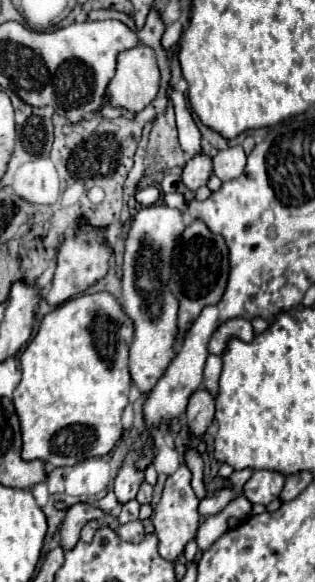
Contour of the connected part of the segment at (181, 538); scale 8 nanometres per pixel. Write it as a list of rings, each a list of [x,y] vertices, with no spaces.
[[[181,464],[177,468],[177,472],[167,478],[165,488],[163,488],[163,496],[161,496],[161,500],[155,506],[153,516],[151,516],[151,522],[155,526],[155,534],[159,538],[159,554],[165,560],[175,562],[177,556],[183,552],[185,544],[195,538],[195,532],[197,532],[197,526],[199,526],[197,508],[199,508],[199,498],[195,496],[193,488],[191,488],[191,472],[185,464]]]

